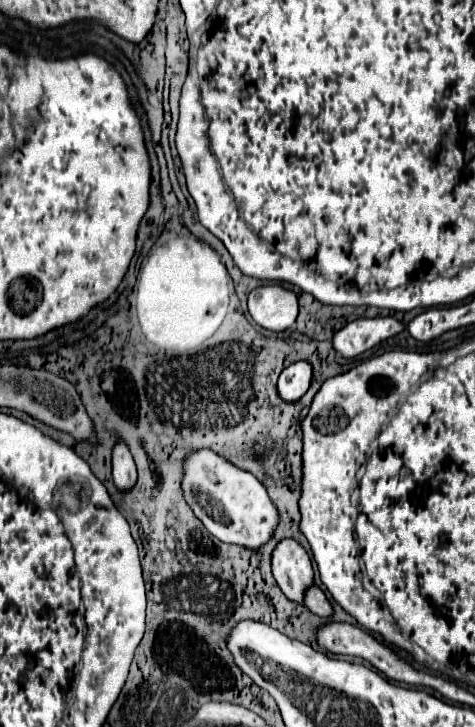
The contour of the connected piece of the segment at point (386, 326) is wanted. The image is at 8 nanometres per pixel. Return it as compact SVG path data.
M392 316L358 318L334 334L332 346L344 358L354 358L402 330L404 326Z

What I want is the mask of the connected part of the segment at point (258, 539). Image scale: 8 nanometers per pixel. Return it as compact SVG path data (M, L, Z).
M200 448L184 458L180 484L186 504L216 538L246 548L260 548L270 540L278 524L278 512L272 506L266 488L254 474L238 468L210 448Z

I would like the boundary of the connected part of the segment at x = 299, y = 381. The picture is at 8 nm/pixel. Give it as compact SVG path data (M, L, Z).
M294 362L288 368L284 368L278 378L278 396L284 402L296 402L310 388L310 380L312 366L308 362Z

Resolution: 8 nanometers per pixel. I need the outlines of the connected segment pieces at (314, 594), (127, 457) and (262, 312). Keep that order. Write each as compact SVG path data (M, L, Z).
M312 584L310 588L306 588L306 592L304 592L304 606L306 606L308 610L312 610L314 614L322 616L322 618L328 618L328 616L332 614L330 602L326 600L324 592L322 592L316 584Z
M120 438L112 452L112 476L120 490L130 490L136 484L136 464L128 444Z
M260 286L248 296L248 312L266 330L288 330L298 316L298 296L282 286Z

